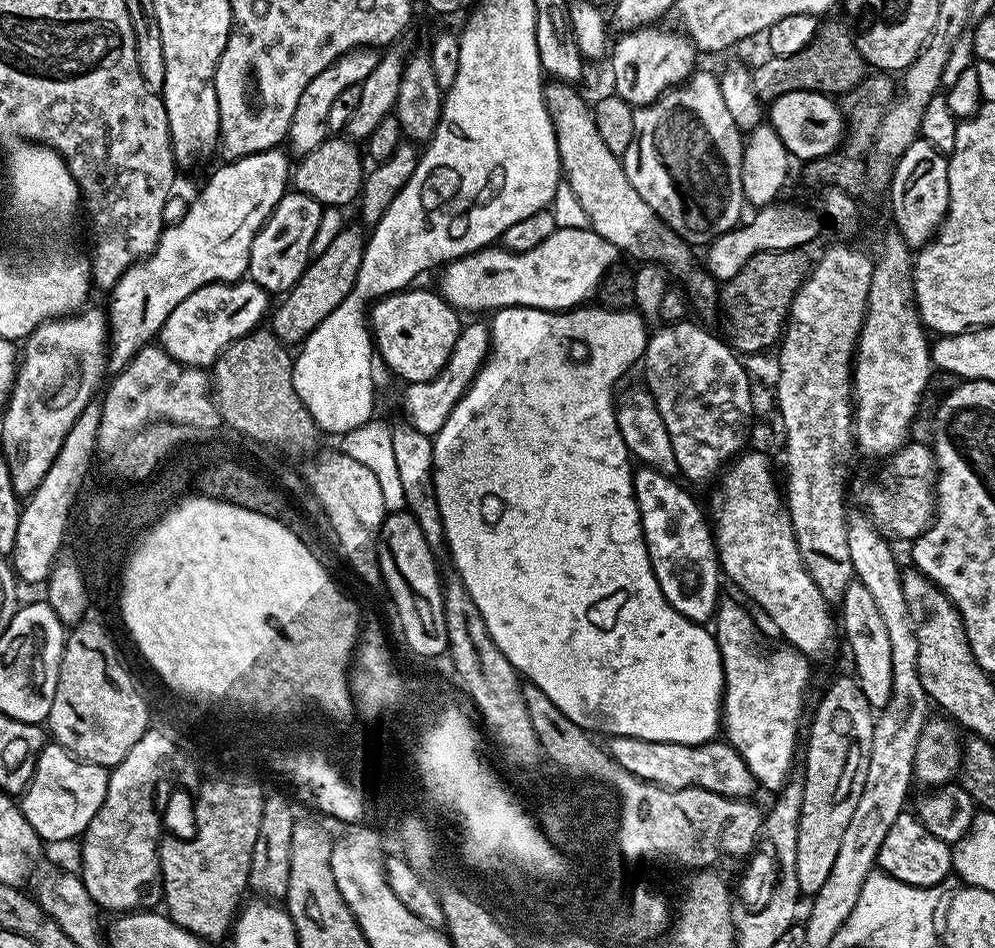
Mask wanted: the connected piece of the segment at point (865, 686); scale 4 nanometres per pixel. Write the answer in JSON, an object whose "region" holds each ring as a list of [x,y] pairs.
{"region":[[[853,582],[846,590],[842,601],[844,608],[844,636],[856,663],[854,676],[860,683],[862,694],[869,700],[873,709],[883,709],[892,696],[891,646],[887,637],[886,625],[878,612],[877,603],[866,586]]]}

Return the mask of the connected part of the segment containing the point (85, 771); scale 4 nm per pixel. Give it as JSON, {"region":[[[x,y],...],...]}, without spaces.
{"region":[[[47,743],[40,752],[34,778],[18,802],[23,816],[34,827],[41,841],[48,843],[79,839],[105,802],[109,773],[109,769],[76,759],[58,743]]]}

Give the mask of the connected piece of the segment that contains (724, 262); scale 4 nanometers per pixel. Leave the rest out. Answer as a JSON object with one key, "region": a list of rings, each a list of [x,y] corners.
{"region":[[[773,202],[759,207],[754,218],[715,238],[707,247],[704,262],[713,279],[723,282],[734,278],[742,270],[745,262],[758,252],[786,252],[803,249],[812,240],[812,212],[802,205],[792,202]]]}

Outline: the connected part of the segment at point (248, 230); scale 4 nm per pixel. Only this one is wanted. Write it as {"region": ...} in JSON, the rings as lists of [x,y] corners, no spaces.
{"region":[[[274,147],[265,152],[255,152],[224,162],[209,178],[200,197],[188,204],[184,217],[176,224],[167,225],[160,233],[156,249],[125,270],[120,281],[110,289],[112,301],[106,307],[106,315],[110,333],[110,364],[111,367],[113,364],[113,369],[123,368],[139,348],[145,347],[151,341],[148,340],[151,336],[153,339],[159,333],[166,318],[170,318],[170,310],[174,310],[174,306],[178,306],[182,298],[190,298],[194,290],[207,284],[231,284],[233,280],[245,279],[254,238],[268,221],[269,214],[276,209],[276,203],[284,197],[290,180],[289,153],[280,151],[284,150]]]}

